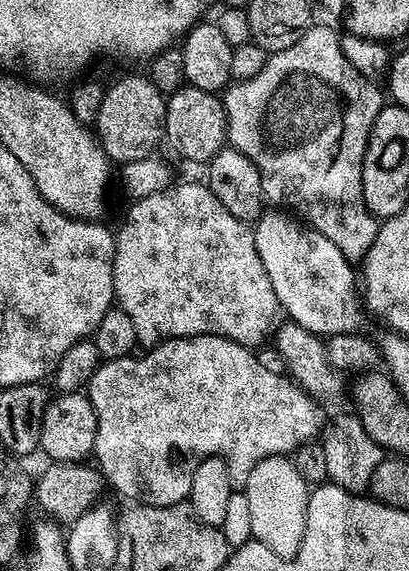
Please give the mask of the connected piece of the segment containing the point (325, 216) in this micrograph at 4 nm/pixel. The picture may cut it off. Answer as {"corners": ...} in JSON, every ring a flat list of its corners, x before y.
{"corners":[[314,24,313,27,307,30,307,34,303,34,303,38,299,38,299,42,295,42,295,46,287,46,287,50,279,50,270,54,263,70,259,70,259,74,255,74,255,78,230,83,223,93,225,131,228,143,235,150,239,150,239,154,251,158,251,162,259,170,261,191,268,203,270,200,270,205,296,214,305,224,314,228,319,234,323,234,324,237,329,238,342,251,345,259,350,262,361,262,364,261,367,250,371,250,379,227,378,217,369,211,369,207,366,206,363,198,363,158,365,157,373,123,377,115,381,113,383,101,381,101,381,92,377,89,380,87,374,81,363,78,363,74,359,74,359,70,355,70,355,66,351,66,351,62,347,62,347,58,343,58,341,39,338,33,335,33,336,31,333,28]]}

